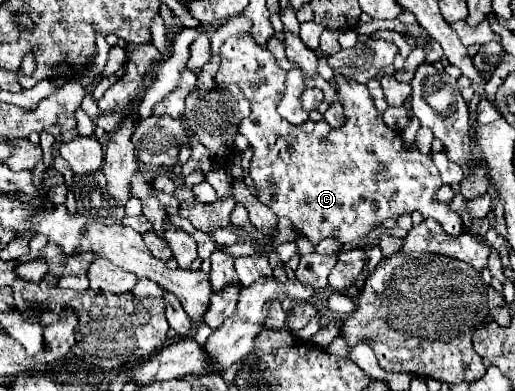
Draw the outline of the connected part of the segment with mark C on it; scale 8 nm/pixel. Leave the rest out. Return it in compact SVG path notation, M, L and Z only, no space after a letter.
M240 33L226 39L218 55L217 89L225 84L238 85L252 103L252 113L240 123L240 133L254 149L250 177L258 199L278 217L288 217L312 245L328 237L336 237L340 243L364 241L386 219L412 211L434 217L452 237L462 233L460 215L434 199L442 179L430 155L422 155L416 145L404 147L400 133L384 125L366 85L346 81L336 73L336 91L346 117L340 129L332 129L326 121L292 125L276 111L284 95L286 73L276 65L268 49L254 43L250 33Z

